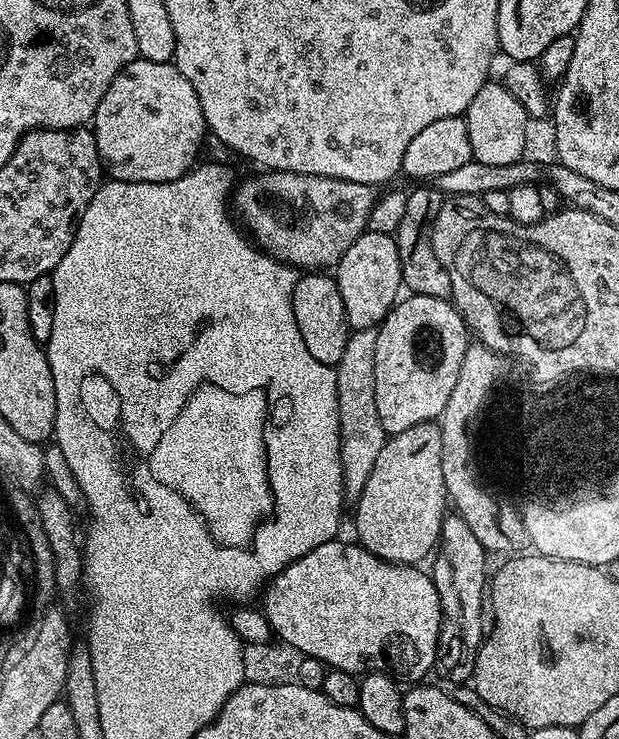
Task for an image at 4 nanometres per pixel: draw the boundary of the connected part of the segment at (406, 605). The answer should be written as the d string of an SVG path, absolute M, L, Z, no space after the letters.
M340 538L328 540L267 581L268 597L262 608L270 628L283 643L297 648L305 657L321 660L328 668L353 674L386 672L401 681L423 681L420 679L433 671L440 637L440 599L431 575L420 566L379 560L359 543L351 543L343 544Z

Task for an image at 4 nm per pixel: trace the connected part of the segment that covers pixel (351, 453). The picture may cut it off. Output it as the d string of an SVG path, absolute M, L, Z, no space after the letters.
M361 328L353 331L346 342L346 350L340 363L335 365L336 413L340 416L340 466L344 474L344 484L359 490L368 481L368 475L378 462L378 454L386 443L386 433L378 418L376 409L376 383L374 382L374 362L376 361L376 328Z

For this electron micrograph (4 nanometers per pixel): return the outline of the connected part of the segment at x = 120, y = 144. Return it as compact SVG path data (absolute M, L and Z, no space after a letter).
M139 58L127 64L114 78L114 82L110 82L110 90L102 94L102 102L98 102L98 110L90 124L96 134L103 171L107 175L109 172L112 180L125 180L131 184L161 184L182 178L197 163L200 143L206 137L198 94L177 70L175 63L163 64Z

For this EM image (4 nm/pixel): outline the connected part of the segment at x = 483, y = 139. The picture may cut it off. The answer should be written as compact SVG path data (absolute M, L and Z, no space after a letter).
M503 83L484 84L482 90L478 90L478 94L474 94L474 102L470 102L466 113L472 159L490 166L517 163L523 154L528 118L522 102L518 102L518 98L514 98L514 94L510 94L510 90L506 90Z

